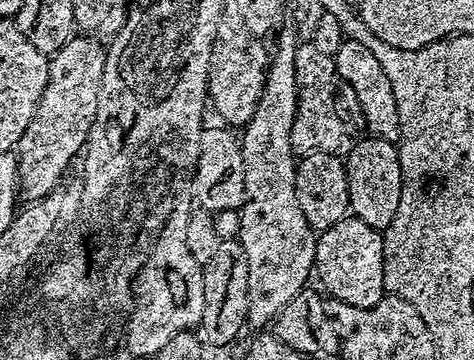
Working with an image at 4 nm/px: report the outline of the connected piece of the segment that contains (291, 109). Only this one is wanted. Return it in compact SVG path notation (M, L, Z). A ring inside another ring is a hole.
M282 41L278 45L278 54L273 54L266 70L266 86L262 89L262 98L254 107L254 114L244 126L240 144L244 159L244 191L246 201L240 210L240 231L236 238L244 247L244 259L248 263L248 299L250 300L249 324L266 327L281 313L294 296L307 288L306 281L315 272L314 242L315 230L310 228L300 203L296 203L296 156L290 145L293 117L298 113L298 89L294 70L293 44Z

